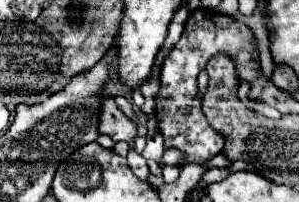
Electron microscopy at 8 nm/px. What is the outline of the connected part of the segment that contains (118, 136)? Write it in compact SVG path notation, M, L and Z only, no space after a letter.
M104 98L100 112L100 134L108 134L114 142L134 142L138 136L138 126L116 106L114 98Z

